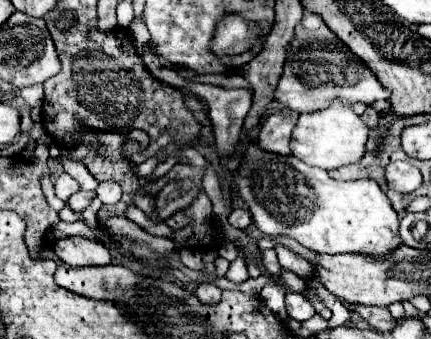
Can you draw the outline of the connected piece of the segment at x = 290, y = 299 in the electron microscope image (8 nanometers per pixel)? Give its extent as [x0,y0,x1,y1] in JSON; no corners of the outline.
[285,292,309,320]

